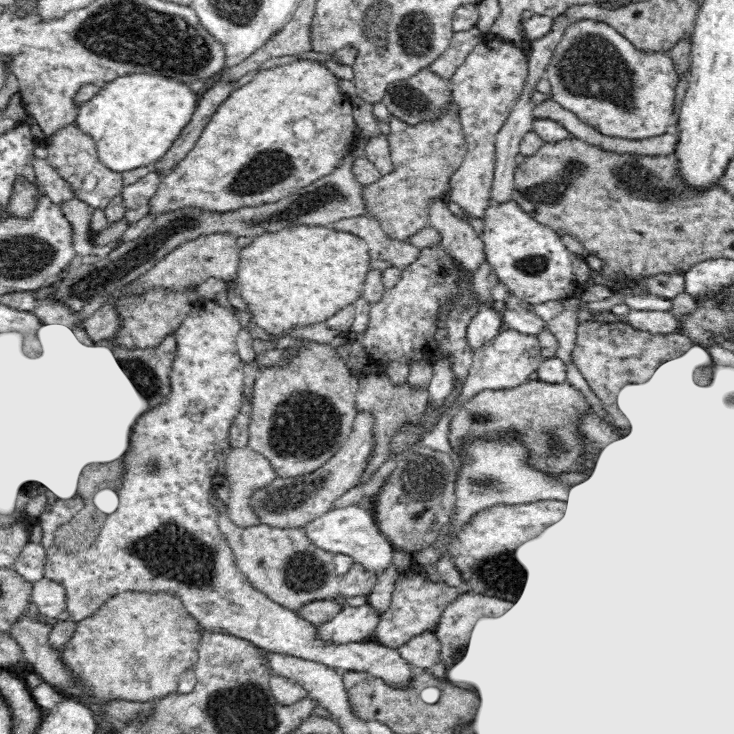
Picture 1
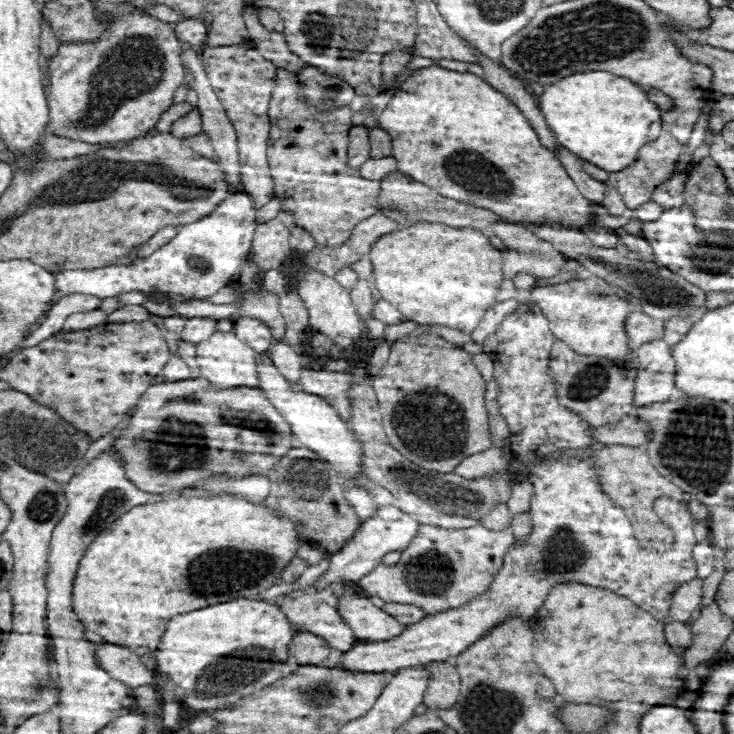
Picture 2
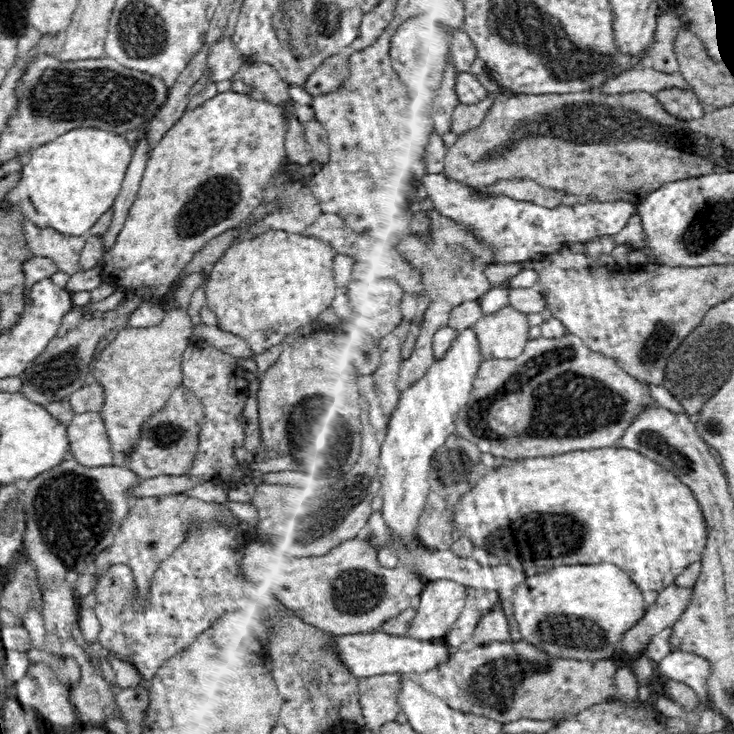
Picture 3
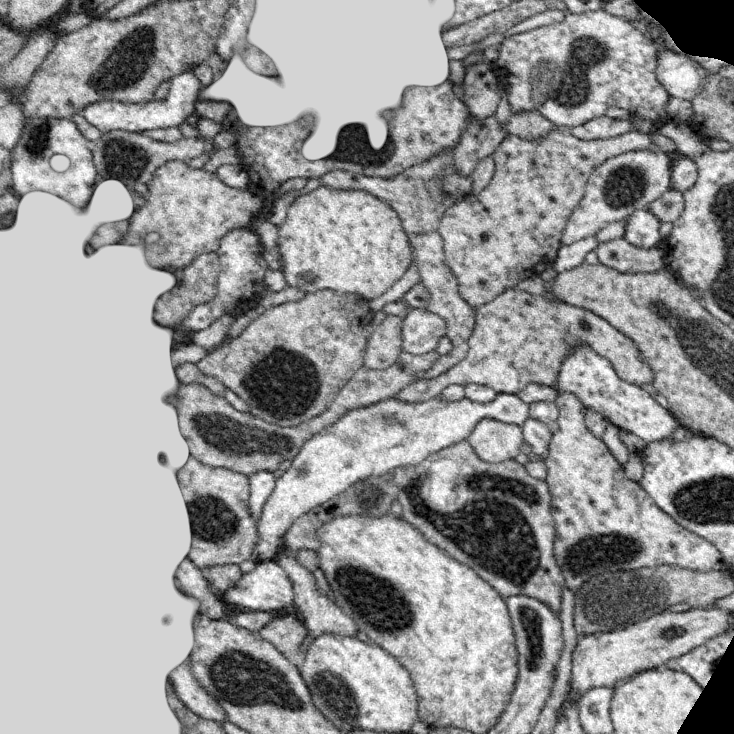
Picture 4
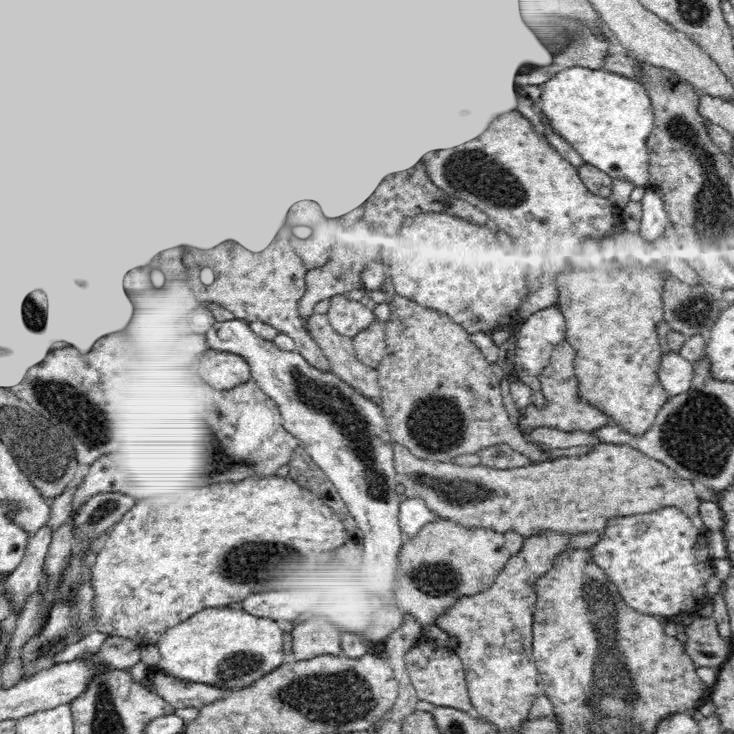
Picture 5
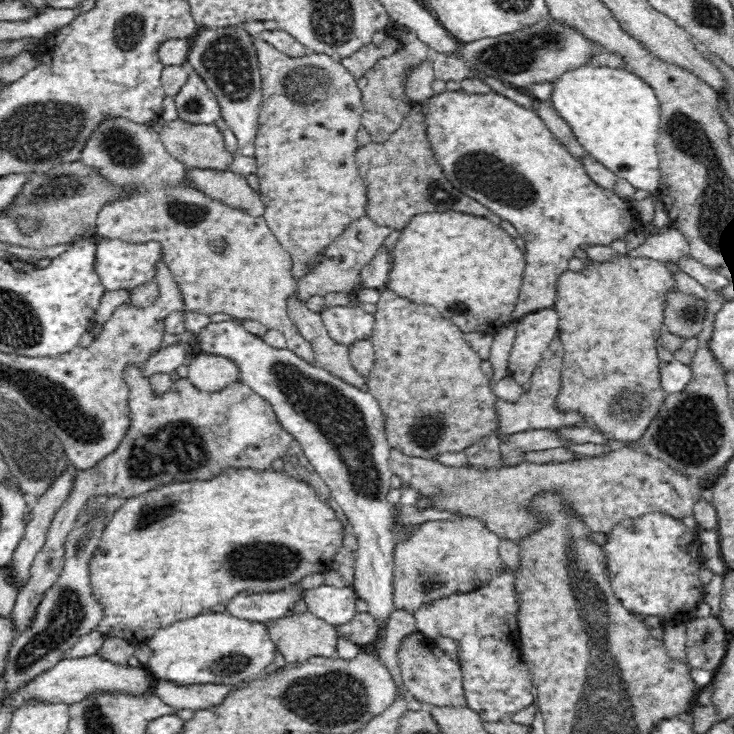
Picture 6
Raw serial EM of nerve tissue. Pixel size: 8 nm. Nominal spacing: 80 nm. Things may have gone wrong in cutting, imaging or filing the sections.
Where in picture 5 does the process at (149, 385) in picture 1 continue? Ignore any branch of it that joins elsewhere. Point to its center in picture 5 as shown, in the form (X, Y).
(565, 411)

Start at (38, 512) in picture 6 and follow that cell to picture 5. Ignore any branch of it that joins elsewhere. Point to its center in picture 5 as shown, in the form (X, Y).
(24, 582)

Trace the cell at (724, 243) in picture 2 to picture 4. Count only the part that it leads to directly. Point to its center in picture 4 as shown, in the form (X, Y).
(177, 105)

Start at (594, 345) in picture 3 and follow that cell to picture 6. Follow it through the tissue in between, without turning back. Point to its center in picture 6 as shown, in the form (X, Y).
(82, 396)

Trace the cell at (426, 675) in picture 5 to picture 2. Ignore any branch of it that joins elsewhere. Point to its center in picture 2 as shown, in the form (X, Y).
(444, 688)

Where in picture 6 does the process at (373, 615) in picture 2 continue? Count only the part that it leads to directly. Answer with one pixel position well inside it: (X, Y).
(335, 604)

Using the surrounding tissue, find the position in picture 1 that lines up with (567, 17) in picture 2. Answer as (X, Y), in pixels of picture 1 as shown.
(166, 17)

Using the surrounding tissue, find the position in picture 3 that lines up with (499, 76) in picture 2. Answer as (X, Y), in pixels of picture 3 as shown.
(166, 112)

